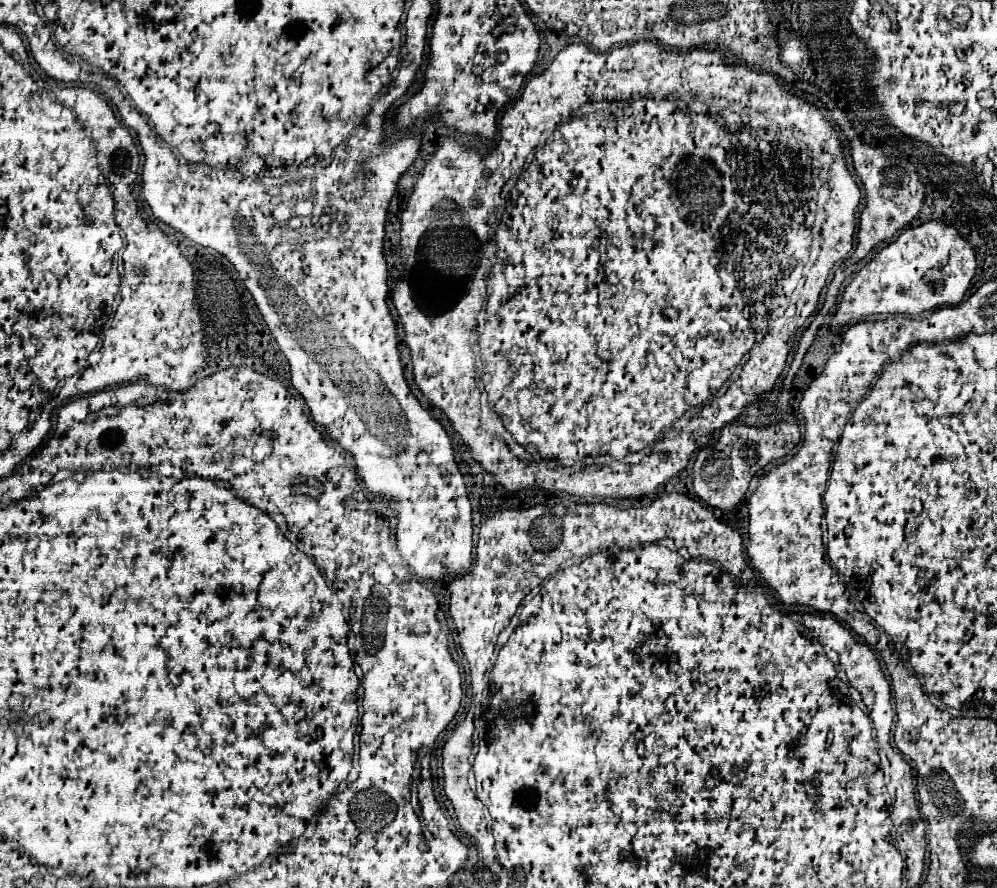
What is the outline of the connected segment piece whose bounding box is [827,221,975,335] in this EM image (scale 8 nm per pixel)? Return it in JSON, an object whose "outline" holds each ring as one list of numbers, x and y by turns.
{"outline":[[943,221,909,227,855,273,827,329,831,335,837,335,849,321,861,321,871,315,923,315,941,305,957,305,973,275,975,253,953,227,947,227]]}

